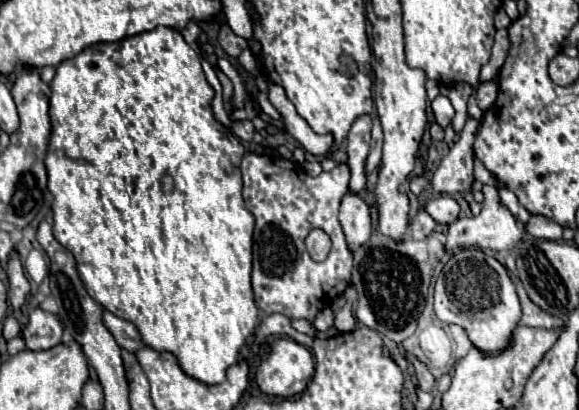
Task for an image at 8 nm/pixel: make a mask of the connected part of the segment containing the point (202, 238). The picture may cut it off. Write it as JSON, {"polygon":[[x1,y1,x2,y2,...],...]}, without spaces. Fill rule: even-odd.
{"polygon":[[154,28,150,32,142,32,142,34,136,34,136,36,130,36,130,38,124,38,116,44,94,44,86,50,82,50,78,56,70,58,70,60,64,60,58,64,56,68,56,76,54,80,50,82,50,90,52,90,52,96,50,96,50,120,52,120,52,134,50,134,50,144,48,144,48,154,54,154,54,156,46,156,46,170,48,170,48,188,54,196,54,202,52,202,52,212,54,212,54,236,56,240,72,252,72,256,76,258,76,268,78,268,78,274,84,282,84,288,88,290,90,298,96,300,98,304,102,304,106,310,110,310,114,316,118,318,124,318,128,322,132,322,140,336,142,336,142,342,158,352,170,352,176,356,180,368,184,370,184,374,188,374,190,378,202,382,202,384,208,384,208,386,216,386,216,384,222,384,226,380,226,370,230,366,234,366,240,358,240,350,244,348,248,336,256,330,256,326,260,324,260,310,254,302,254,294,252,294,252,284,250,284,250,272,252,272,252,230,254,230,254,216,246,210,244,206,244,200,242,200,242,174,240,174,240,160,242,160,245,154,245,148,240,143,238,138,232,136,230,130,226,130,222,124,218,124,214,120,214,114,212,114,212,108,210,108,210,100,214,96,214,90,208,86,206,78,204,78,204,72,202,72,202,66,200,66,200,56,184,42,182,34,172,30,172,28],[164,176,170,176,174,180,174,190,172,192,164,192,162,190,162,178]]}

